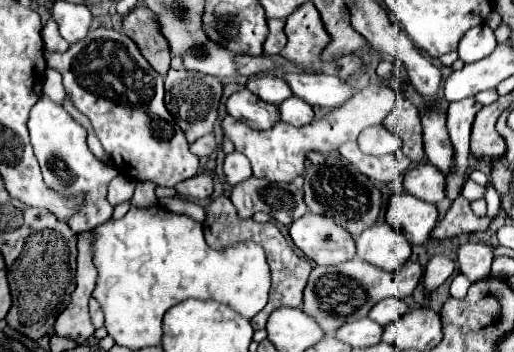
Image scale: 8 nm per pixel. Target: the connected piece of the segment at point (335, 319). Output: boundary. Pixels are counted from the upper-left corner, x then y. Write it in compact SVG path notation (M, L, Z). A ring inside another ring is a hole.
M357 257L335 267L313 267L307 281L307 289L303 289L303 311L311 315L327 335L333 335L343 323L367 317L373 305L381 299L405 299L407 295L411 295L417 283L421 281L421 275L421 267L403 267L397 273L389 273Z

